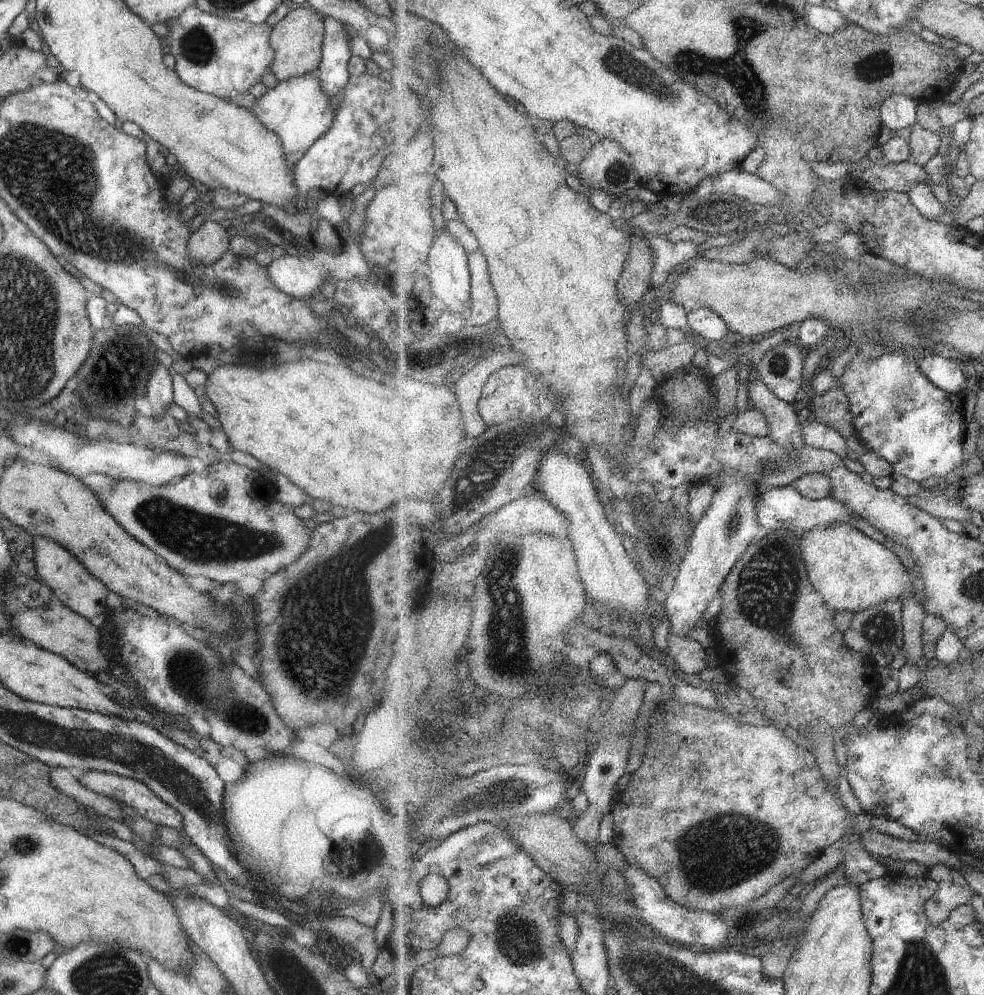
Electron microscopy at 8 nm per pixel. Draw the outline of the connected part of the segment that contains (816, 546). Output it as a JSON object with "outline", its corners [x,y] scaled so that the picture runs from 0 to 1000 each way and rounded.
{"outline":[[[847,526],[843,530],[826,530],[821,534],[808,534],[814,544],[816,563],[822,575],[823,584],[836,598],[839,608],[851,614],[863,614],[867,617],[873,614],[900,606],[903,602],[919,605],[919,601],[928,596],[923,573],[916,567],[916,563],[897,547],[883,541],[863,526]]]}

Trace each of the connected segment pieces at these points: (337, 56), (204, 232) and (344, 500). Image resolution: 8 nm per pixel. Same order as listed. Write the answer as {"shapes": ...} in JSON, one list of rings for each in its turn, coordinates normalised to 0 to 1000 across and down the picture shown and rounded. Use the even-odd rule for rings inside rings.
{"shapes":[[[[329,17],[326,58],[320,69],[326,90],[335,97],[350,87],[354,79],[353,61],[358,55],[356,38],[349,23],[338,17]]],[[[207,222],[200,231],[192,235],[190,253],[199,266],[217,264],[232,251],[236,236],[232,224]]],[[[302,362],[302,364],[292,364],[284,366],[279,370],[260,370],[250,369],[249,367],[230,367],[222,366],[213,376],[209,377],[207,384],[207,394],[214,403],[221,415],[221,422],[224,430],[230,436],[231,442],[237,451],[255,456],[267,468],[271,468],[276,474],[288,476],[294,484],[303,488],[310,496],[318,503],[323,501],[333,505],[334,508],[347,509],[354,515],[365,513],[365,515],[383,515],[391,509],[395,509],[399,503],[405,501],[428,501],[436,503],[434,498],[446,496],[450,486],[458,480],[458,470],[471,452],[473,452],[473,428],[468,422],[468,410],[462,400],[462,396],[453,388],[440,388],[440,386],[430,386],[422,381],[414,380],[414,388],[393,388],[387,384],[381,384],[379,380],[374,381],[365,376],[359,375],[353,366],[347,364],[342,366],[318,364],[318,362]]]]}

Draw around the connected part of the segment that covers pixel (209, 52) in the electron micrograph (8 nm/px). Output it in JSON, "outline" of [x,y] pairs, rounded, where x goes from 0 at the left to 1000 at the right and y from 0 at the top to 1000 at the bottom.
{"outline":[[[191,6],[172,22],[168,51],[177,58],[177,71],[186,84],[220,97],[236,98],[249,94],[265,76],[274,71],[278,57],[273,42],[275,27],[267,21],[256,25],[249,21],[225,18]]]}

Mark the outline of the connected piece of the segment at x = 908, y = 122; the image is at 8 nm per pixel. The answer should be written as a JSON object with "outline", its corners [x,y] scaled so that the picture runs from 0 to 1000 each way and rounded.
{"outline":[[[908,94],[897,105],[896,120],[909,134],[932,126],[932,107],[934,103],[918,94]]]}

